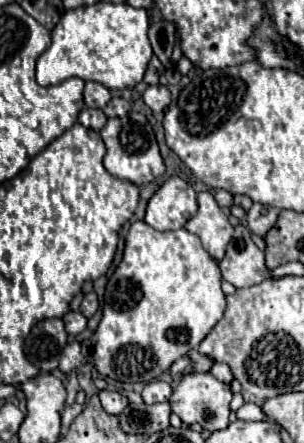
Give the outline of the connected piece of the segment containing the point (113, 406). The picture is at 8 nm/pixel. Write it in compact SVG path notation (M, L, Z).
M101 390L99 398L101 398L105 412L109 412L109 414L119 414L127 406L127 398L121 396L119 392L113 392L113 390Z

